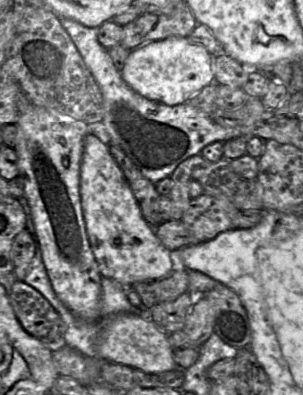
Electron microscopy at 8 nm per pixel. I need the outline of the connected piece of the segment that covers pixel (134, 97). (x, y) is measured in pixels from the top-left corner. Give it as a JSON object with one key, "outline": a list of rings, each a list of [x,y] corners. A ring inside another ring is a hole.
{"outline":[[[60,17],[60,22],[101,89],[104,102],[102,123],[110,144],[119,146],[152,183],[170,177],[182,161],[200,154],[207,145],[242,136],[238,128],[215,123],[211,115],[197,110],[188,102],[166,105],[140,95],[123,80],[108,49],[99,43],[97,28],[85,26],[67,17]]]}

